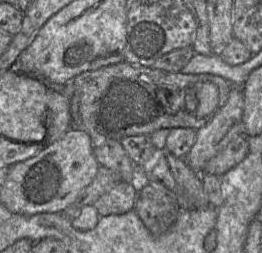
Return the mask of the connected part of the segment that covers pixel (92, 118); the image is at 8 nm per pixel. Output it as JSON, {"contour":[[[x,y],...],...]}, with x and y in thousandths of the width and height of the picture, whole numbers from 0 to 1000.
{"contour":[[[462,241],[408,257],[370,277],[309,285],[282,304],[282,372],[267,395],[267,443],[275,462],[271,506],[321,514],[351,549],[355,589],[366,569],[393,565],[408,549],[462,553],[481,538],[534,530],[573,534],[615,506],[733,506],[756,514],[809,474],[824,443],[775,462],[752,462],[748,439],[718,439],[710,427],[706,344],[744,324],[809,324],[836,356],[832,427],[851,423],[874,379],[885,332],[863,312],[813,292],[702,292],[695,285],[637,285]]]}

